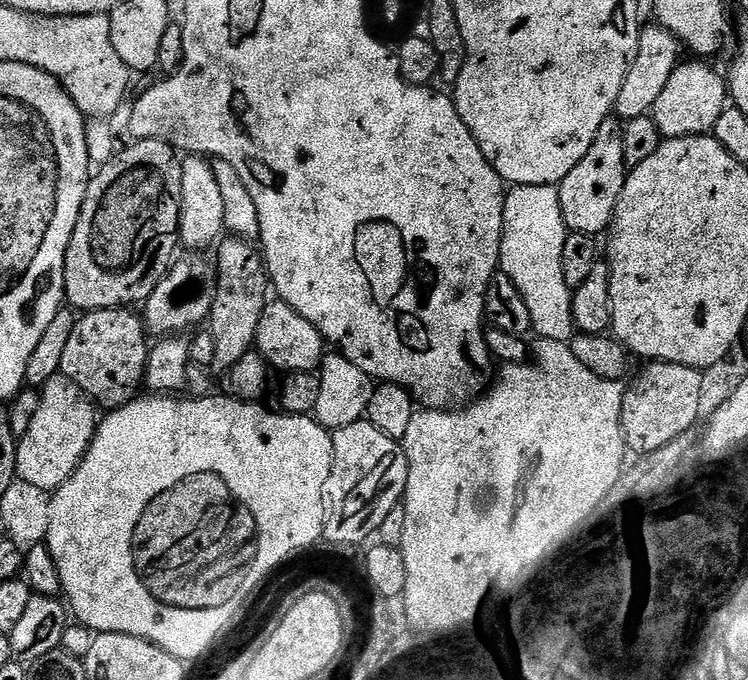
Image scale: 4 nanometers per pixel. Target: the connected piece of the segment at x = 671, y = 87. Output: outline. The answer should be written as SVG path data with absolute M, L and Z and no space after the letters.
M700 58L689 59L689 64L685 62L677 63L674 74L670 74L670 79L666 81L666 86L662 89L662 94L658 94L658 102L654 102L650 113L653 122L658 126L661 137L671 138L674 136L703 136L711 133L715 129L718 118L722 118L724 109L729 107L730 93L725 77L720 76L711 68L711 63Z

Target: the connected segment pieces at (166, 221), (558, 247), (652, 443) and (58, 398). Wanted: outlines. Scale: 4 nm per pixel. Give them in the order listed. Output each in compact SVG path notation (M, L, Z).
M138 140L129 145L129 148L121 147L110 162L99 165L97 172L100 173L97 176L95 173L89 179L86 198L82 202L82 210L78 214L78 226L74 226L74 234L70 238L70 246L66 250L64 298L73 309L79 310L81 313L143 305L144 301L150 298L150 294L154 294L154 290L164 281L174 263L174 257L177 255L177 233L180 231L180 203L182 202L181 157L178 155L177 149L171 148L169 144L161 140Z
M517 184L507 189L504 198L504 225L500 243L499 271L514 282L525 299L533 326L553 324L556 328L573 327L572 293L562 278L562 246L568 237L562 218L560 190L557 185L526 186Z
M665 360L643 366L645 368L636 377L631 377L632 385L629 383L624 389L622 430L627 451L640 452L641 457L646 457L673 442L683 432L697 427L696 422L701 419L698 405L701 404L703 371Z
M56 375L40 392L38 414L30 422L30 430L19 437L16 445L16 475L21 481L38 486L49 494L61 488L74 474L96 437L97 405L70 378Z

